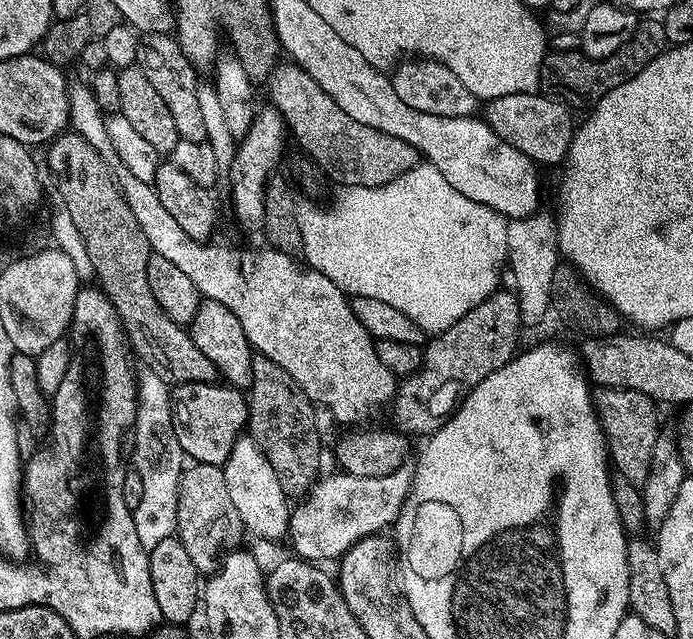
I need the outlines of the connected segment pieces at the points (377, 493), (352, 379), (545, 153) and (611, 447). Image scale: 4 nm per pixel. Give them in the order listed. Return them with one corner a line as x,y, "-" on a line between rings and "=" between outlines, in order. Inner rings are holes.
411,463
398,466
394,474
382,478
362,478
361,476
328,476
317,479
307,496
303,497
301,508
293,507
288,522
288,536
297,557
309,562
324,562
343,557
365,536
374,536
391,529
395,525
404,499
412,488
=
73,83
69,87
68,122
71,131
86,138
86,142
90,142
94,150
98,150
98,154
108,165
112,179
120,188
120,195
124,197
126,206
130,206
130,211
134,214
142,234
146,234
149,249
155,255
174,262
174,266
178,266
178,270
182,270
182,274
190,278
190,282
199,290
203,299
222,302
222,306
226,306
226,310
230,310
230,314
234,314
234,318
242,322
242,330
246,330
246,338
251,342
253,349
259,355
270,358
278,366
282,366
282,370
290,374
290,378
306,393
309,400
315,402
321,409
329,408
338,423
352,424
355,420
366,419
379,404
385,405
395,395
398,387
397,377
393,376
390,370
386,370
386,366
382,366
382,362
378,359
376,340
354,316
349,297
338,285
330,282
330,278
304,266
299,268
293,257
285,255
284,252
276,252
267,246
261,247
261,252
250,253
243,268
240,265
240,256
234,249
227,248
224,244
212,244
213,242
190,238
190,234
186,234
186,230
182,230
182,226
174,222
166,206
162,206
155,187
130,174
130,170
119,160
110,142
106,114
98,106
87,83
=
539,91
493,95
491,99
486,119
498,138
522,150
537,165
563,165
574,131
569,105
=
597,387
594,392
594,407
596,419
600,421
600,429
604,432
611,467
622,478
630,478
630,482
642,486
650,474
650,454
654,454
654,442
658,435
657,401
638,390

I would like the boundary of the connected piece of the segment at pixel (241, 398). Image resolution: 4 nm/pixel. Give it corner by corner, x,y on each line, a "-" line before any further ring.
220,382
177,384
172,388
172,425
185,457
195,463
224,465
247,423
248,402
241,389

